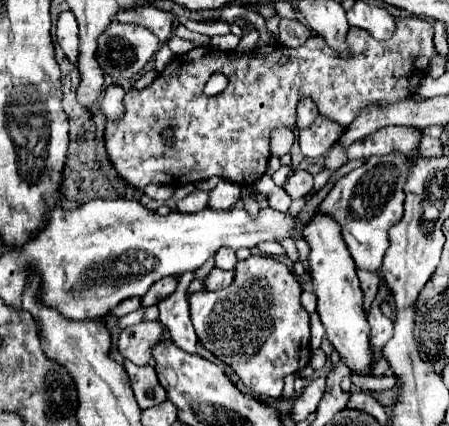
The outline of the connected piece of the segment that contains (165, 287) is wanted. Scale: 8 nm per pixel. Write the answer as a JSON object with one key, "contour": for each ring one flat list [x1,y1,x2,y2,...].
{"contour":[[167,276,167,278,155,282,155,284,149,288,149,292,143,296,143,306,153,306,157,300,173,294,175,288,177,288,177,282,179,282,177,276]]}

